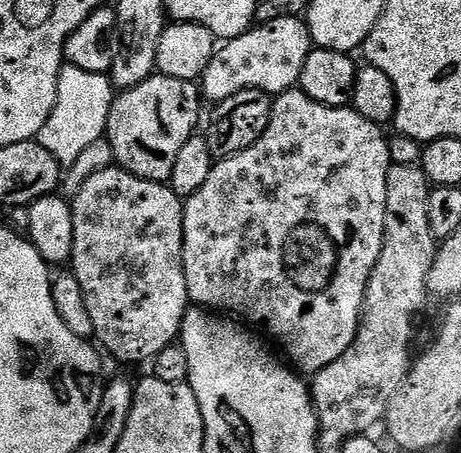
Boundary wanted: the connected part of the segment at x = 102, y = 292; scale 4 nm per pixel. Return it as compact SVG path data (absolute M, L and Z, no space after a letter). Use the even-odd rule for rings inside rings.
M114 165L87 177L83 189L72 196L71 206L75 229L71 274L83 289L96 342L103 351L105 346L106 356L114 355L121 363L148 364L163 349L178 342L183 317L191 306L183 269L182 196L176 195L168 183L147 181Z

